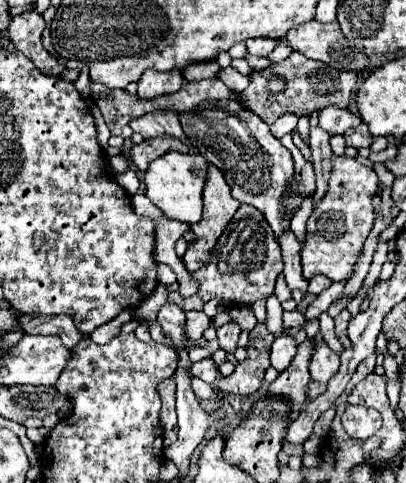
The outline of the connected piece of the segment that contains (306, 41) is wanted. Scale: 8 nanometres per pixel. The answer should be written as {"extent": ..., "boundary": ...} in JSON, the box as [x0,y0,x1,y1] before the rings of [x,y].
{"extent":[285,21,367,71],"boundary":[[[307,21],[285,35],[285,41],[293,51],[299,51],[307,59],[323,61],[341,71],[363,71],[367,67],[367,57],[359,49],[351,47],[349,41],[341,35],[337,21],[319,23]]]}

